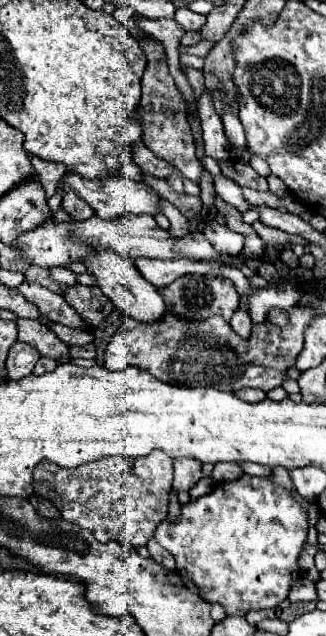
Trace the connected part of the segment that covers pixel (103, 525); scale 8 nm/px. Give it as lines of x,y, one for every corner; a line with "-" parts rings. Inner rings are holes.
152,451
144,459
98,459
76,469
62,469
50,461
42,461
34,469
32,485
36,495
50,499
60,509
64,521
92,531
98,541
116,539
122,545
138,549
147,545
158,523
166,519
172,463
174,459
164,455
164,451

